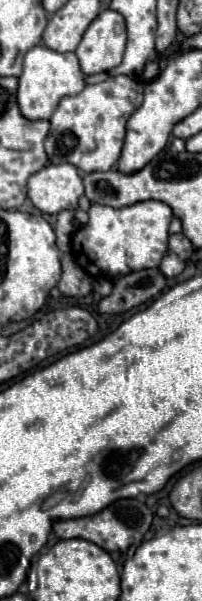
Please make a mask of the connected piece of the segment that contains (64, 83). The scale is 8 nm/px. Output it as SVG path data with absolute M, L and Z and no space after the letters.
M35 46L23 58L23 74L19 76L19 86L17 86L17 104L25 118L41 120L53 114L61 98L79 94L83 88L85 88L85 76L79 68L75 52L61 54L49 50L47 46Z

